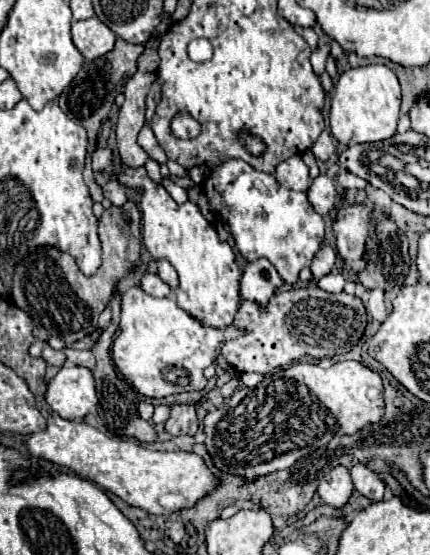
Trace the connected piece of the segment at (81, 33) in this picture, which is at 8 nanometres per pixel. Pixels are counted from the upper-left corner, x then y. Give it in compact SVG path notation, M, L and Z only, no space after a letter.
M94 16L72 22L72 40L86 60L94 60L114 48L116 36L104 22L98 22L98 18Z

